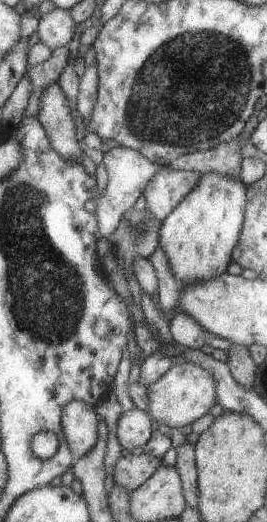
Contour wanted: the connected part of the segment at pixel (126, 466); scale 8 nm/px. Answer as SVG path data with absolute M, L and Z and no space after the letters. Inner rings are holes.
M144 452L139 455L122 453L112 468L113 482L130 492L152 476L161 463L157 458Z

